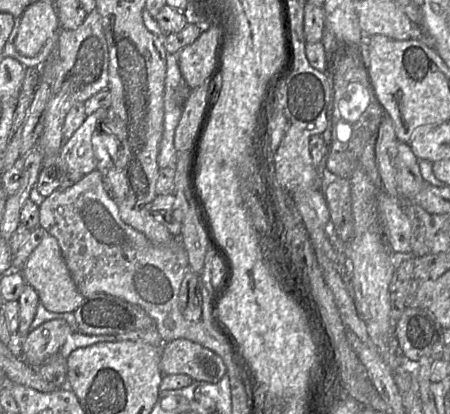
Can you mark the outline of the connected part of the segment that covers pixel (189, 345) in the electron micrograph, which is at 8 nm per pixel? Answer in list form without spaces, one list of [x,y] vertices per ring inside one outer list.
[[[187,339],[164,343],[160,370],[163,375],[184,374],[193,381],[207,383],[218,383],[227,374],[218,354]]]

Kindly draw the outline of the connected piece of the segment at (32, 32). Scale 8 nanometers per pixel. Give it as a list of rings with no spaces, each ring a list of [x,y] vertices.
[[[38,1],[29,5],[19,17],[20,27],[14,41],[19,53],[37,55],[50,39],[57,39],[61,30],[53,3]]]

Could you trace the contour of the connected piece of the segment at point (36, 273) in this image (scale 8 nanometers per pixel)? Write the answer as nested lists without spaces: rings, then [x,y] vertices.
[[[48,232],[29,256],[21,274],[27,284],[37,291],[40,303],[50,312],[73,313],[85,300],[71,277],[58,240]]]

